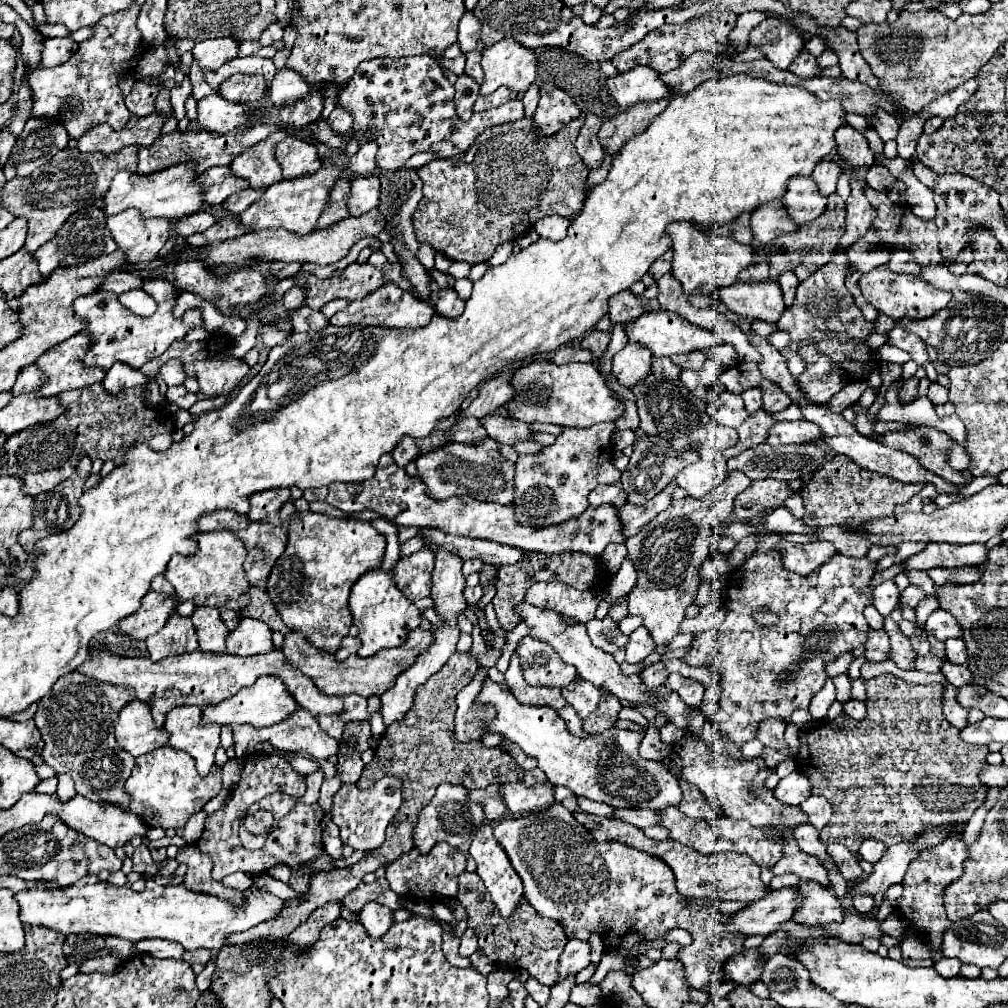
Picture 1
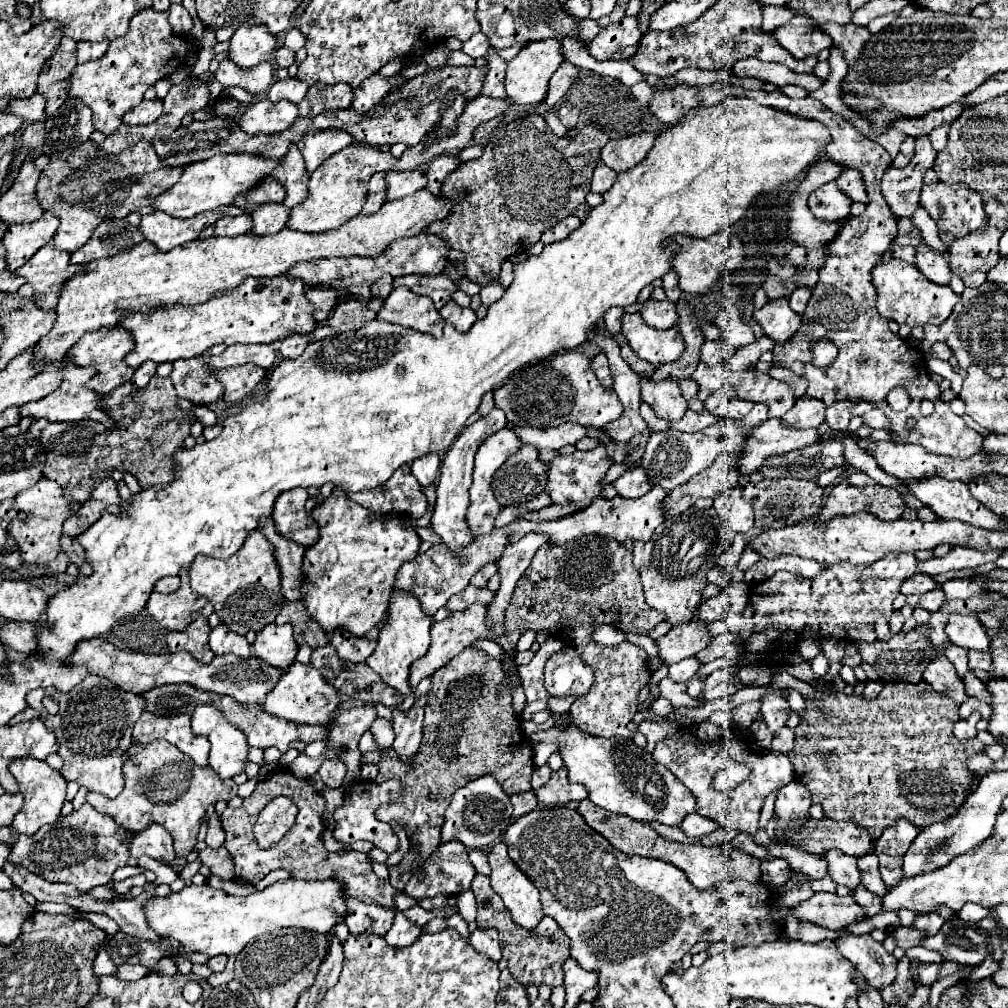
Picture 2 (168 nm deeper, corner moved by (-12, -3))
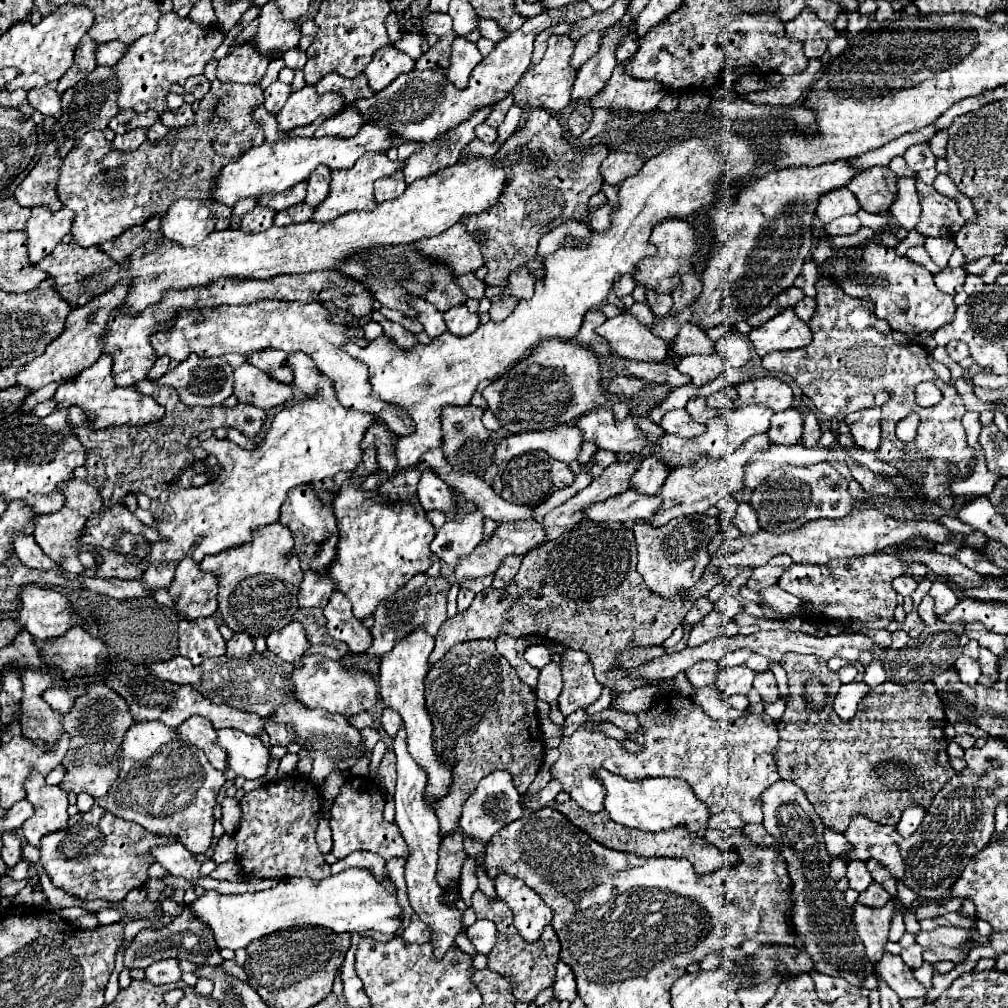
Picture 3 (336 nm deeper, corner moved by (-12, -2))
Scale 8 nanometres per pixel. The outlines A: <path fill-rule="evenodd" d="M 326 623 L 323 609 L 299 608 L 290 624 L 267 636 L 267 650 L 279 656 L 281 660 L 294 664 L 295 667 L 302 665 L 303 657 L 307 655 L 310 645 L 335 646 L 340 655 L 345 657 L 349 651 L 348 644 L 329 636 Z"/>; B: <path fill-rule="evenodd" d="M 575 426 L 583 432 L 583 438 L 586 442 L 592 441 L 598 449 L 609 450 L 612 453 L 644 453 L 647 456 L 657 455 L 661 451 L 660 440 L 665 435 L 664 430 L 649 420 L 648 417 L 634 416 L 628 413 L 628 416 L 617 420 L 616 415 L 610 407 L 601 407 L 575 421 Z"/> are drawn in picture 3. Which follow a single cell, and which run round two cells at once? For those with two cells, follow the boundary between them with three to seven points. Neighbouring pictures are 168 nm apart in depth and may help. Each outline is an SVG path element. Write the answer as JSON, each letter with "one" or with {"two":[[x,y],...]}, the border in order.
{"A":{"two":[[293,621],[296,620],[301,623],[306,639],[311,644]]},"B":"one"}

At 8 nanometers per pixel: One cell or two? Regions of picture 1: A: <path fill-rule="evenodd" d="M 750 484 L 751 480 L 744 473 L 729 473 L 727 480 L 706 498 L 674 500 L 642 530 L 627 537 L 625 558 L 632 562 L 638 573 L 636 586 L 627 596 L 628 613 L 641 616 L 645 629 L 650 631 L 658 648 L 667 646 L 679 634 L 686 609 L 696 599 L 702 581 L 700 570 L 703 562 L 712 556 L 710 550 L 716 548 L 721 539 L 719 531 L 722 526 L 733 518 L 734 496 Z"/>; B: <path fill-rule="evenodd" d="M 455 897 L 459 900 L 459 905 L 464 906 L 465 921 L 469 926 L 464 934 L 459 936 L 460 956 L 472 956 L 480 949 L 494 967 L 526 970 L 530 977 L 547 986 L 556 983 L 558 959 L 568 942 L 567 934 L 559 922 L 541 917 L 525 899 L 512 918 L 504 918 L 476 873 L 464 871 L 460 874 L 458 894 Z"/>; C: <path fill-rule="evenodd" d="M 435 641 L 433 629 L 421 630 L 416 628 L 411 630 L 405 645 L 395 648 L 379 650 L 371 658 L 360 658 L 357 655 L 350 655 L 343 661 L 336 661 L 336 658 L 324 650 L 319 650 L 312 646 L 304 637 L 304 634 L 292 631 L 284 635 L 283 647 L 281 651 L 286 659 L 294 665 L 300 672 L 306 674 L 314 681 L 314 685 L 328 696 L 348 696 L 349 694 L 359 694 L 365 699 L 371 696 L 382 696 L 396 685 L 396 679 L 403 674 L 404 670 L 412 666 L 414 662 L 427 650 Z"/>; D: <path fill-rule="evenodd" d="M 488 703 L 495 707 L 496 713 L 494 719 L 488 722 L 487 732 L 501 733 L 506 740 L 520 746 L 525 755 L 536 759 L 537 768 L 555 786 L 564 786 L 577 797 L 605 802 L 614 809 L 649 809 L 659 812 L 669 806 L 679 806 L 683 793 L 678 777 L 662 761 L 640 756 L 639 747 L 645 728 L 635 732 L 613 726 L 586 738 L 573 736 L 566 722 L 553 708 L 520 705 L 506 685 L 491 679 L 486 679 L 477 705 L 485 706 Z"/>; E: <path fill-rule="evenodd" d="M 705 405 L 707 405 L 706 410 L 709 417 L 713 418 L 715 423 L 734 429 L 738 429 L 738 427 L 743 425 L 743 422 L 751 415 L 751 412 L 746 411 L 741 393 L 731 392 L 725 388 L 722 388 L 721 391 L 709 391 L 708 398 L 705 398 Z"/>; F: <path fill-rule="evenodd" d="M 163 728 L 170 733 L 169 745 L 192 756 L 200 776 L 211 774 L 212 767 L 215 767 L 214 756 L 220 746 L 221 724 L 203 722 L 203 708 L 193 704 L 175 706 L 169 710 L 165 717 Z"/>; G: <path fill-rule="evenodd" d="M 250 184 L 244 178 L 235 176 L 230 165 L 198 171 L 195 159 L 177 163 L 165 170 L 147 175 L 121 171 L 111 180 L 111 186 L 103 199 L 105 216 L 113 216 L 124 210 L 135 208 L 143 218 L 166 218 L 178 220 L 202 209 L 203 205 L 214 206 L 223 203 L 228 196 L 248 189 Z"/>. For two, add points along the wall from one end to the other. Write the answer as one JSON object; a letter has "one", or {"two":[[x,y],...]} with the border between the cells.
{"A":"one","B":{"two":[[468,927],[475,932],[479,948]]},"C":"one","D":"one","E":"one","F":"one","G":{"two":[[202,172],[200,179],[206,185],[204,195],[204,202],[206,204]]}}

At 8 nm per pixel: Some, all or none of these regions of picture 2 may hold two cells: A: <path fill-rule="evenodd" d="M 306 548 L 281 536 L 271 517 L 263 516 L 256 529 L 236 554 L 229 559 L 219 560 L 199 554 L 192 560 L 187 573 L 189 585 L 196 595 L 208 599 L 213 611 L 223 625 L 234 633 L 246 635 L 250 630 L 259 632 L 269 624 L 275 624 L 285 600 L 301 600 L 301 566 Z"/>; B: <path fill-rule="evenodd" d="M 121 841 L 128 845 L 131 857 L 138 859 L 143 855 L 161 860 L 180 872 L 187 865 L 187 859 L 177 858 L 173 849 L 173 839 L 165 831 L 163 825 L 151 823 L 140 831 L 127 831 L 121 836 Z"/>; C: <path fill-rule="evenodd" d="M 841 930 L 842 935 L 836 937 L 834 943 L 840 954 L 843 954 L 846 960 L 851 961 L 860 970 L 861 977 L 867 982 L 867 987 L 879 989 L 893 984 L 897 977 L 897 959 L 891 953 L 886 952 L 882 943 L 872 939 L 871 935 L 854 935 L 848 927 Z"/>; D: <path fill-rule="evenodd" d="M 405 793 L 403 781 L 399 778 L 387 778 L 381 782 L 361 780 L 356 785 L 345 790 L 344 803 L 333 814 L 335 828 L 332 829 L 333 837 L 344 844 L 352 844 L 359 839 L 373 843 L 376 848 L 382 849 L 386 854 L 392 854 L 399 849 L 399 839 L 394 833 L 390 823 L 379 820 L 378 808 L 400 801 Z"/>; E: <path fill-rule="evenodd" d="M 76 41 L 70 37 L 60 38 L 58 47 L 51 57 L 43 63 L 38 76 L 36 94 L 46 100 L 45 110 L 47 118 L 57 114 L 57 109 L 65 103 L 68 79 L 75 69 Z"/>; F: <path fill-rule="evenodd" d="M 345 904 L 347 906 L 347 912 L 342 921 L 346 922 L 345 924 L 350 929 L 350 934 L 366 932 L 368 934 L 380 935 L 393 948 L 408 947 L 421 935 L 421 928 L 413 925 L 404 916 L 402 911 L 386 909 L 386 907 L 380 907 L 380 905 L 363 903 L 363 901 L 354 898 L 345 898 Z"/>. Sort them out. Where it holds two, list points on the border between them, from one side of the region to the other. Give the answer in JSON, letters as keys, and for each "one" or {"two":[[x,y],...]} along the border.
{"A":{"two":[[256,530],[273,546],[280,591],[285,599]]},"B":"one","C":"one","D":"one","E":"one","F":{"two":[[396,910],[391,924],[383,936]]}}

